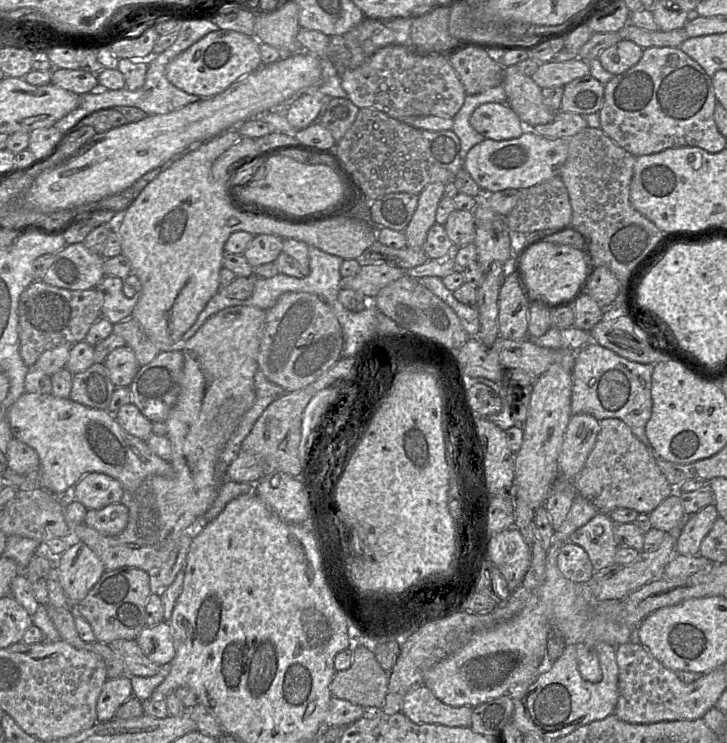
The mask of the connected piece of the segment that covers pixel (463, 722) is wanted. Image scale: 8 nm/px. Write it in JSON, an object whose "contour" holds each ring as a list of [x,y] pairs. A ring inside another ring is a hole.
{"contour":[[[422,685],[404,697],[401,712],[416,724],[469,727],[472,709],[469,706],[449,706]]]}

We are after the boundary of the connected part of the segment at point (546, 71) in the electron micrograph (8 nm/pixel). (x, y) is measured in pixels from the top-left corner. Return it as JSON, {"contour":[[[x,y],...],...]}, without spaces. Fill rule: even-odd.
{"contour":[[[581,59],[567,60],[564,62],[547,62],[540,64],[532,74],[531,79],[540,88],[564,87],[572,80],[590,75],[590,68],[586,61]]]}

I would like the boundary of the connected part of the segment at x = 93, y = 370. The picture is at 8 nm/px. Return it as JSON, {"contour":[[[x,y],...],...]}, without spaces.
{"contour":[[[94,363],[73,376],[70,399],[90,408],[107,410],[115,389],[104,363]]]}

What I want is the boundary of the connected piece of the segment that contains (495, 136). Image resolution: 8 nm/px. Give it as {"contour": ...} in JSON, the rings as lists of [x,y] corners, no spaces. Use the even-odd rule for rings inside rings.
{"contour":[[[507,103],[481,104],[473,111],[469,122],[478,133],[495,141],[518,138],[527,131]]]}

